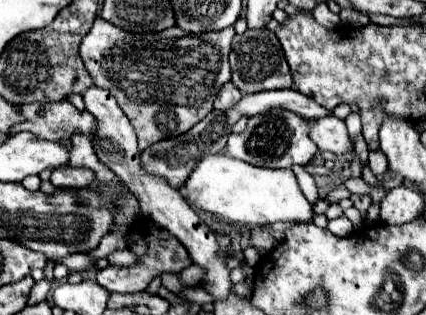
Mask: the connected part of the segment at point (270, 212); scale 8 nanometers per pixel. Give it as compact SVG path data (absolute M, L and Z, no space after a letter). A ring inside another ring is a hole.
M213 153L199 161L183 185L185 199L197 209L229 219L231 223L241 223L249 227L263 227L275 221L307 223L313 217L313 207L299 189L299 183L291 169L263 169L249 165L241 159L229 157L225 153Z

